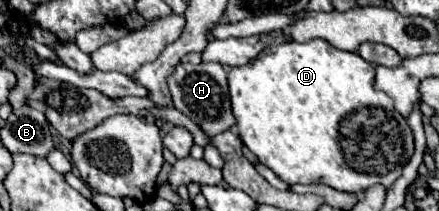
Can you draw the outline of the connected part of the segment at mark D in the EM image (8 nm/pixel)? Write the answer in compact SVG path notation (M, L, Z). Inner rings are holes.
M312 39L306 43L298 43L298 41L284 41L284 43L274 43L270 47L266 47L254 61L242 65L242 67L230 67L228 71L228 85L230 85L230 101L232 101L232 113L236 117L236 125L240 131L240 139L248 145L248 149L258 157L260 163L264 163L266 167L270 167L282 181L286 183L322 183L322 185L330 185L338 191L346 191L346 193L362 193L364 189L372 187L372 185L384 185L390 187L402 173L404 165L410 161L412 153L414 153L414 139L412 139L412 131L406 123L406 119L394 109L392 99L374 89L374 67L364 61L358 53L350 53L350 51L340 51L336 47L332 47L330 43L326 43L324 39Z

